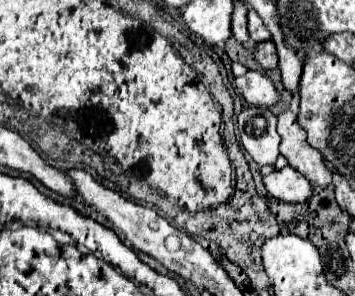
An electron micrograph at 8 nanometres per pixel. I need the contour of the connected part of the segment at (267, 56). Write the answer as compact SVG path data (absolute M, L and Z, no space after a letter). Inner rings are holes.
M271 40L259 42L259 44L255 46L253 56L255 56L255 60L257 60L263 68L267 68L267 70L277 68L277 50L275 50L275 44L273 44Z

